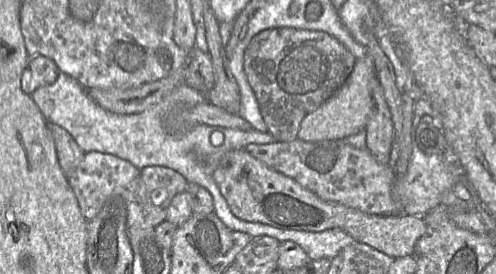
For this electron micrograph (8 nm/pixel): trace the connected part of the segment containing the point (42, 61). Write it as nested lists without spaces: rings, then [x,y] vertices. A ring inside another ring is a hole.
[[[31,56],[21,78],[21,88],[27,94],[32,94],[39,87],[53,83],[60,70],[49,57]]]

